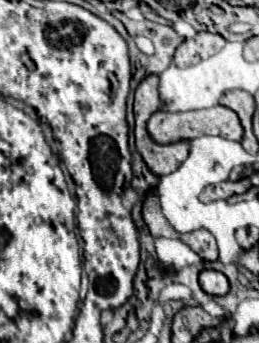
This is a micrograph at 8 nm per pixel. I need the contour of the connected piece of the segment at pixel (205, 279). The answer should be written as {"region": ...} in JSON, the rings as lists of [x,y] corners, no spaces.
{"region":[[[202,271],[200,273],[200,287],[214,297],[222,297],[228,295],[230,291],[230,283],[226,281],[226,277],[218,271]]]}

